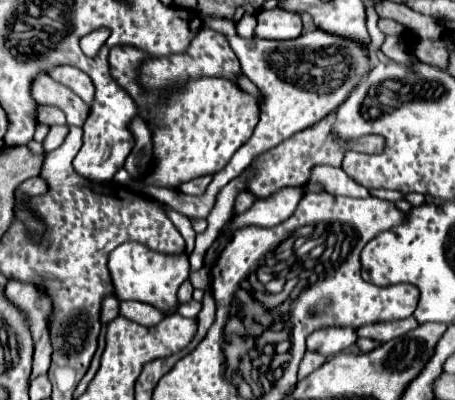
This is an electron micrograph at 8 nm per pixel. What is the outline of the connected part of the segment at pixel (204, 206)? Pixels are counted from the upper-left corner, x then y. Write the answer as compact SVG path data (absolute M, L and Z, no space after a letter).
M205 18L206 24L217 32L221 32L227 40L231 50L241 62L241 68L245 76L261 90L263 102L261 102L261 120L249 138L249 142L235 152L231 162L213 176L205 196L187 196L177 190L169 188L155 188L155 186L143 186L145 196L151 196L163 204L167 204L171 210L181 212L189 220L207 218L209 210L213 208L213 200L229 180L239 176L253 158L261 156L263 152L279 146L283 140L291 138L293 134L317 124L331 112L335 112L355 90L355 86L371 72L375 66L375 58L369 52L369 48L363 42L347 40L343 36L313 30L293 40L261 40L261 38L241 38L235 32L235 26L227 18Z

